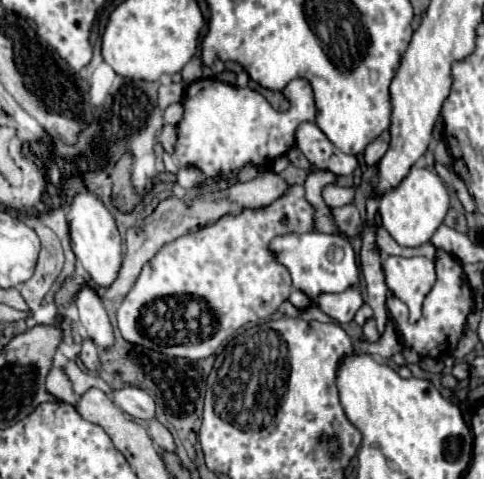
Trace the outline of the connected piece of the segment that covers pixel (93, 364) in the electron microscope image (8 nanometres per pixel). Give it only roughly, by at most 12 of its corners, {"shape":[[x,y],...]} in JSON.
{"shape":[[91,340],[81,342],[79,358],[87,370],[99,370],[99,350]]}

